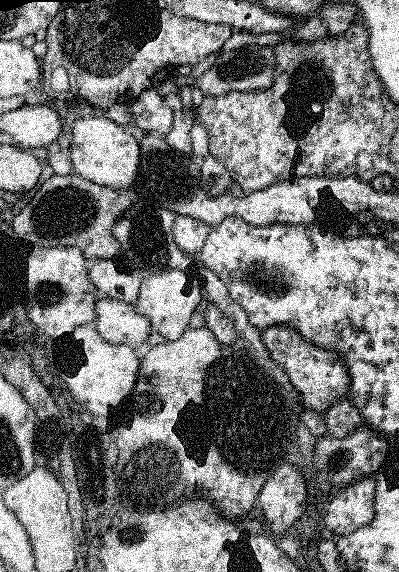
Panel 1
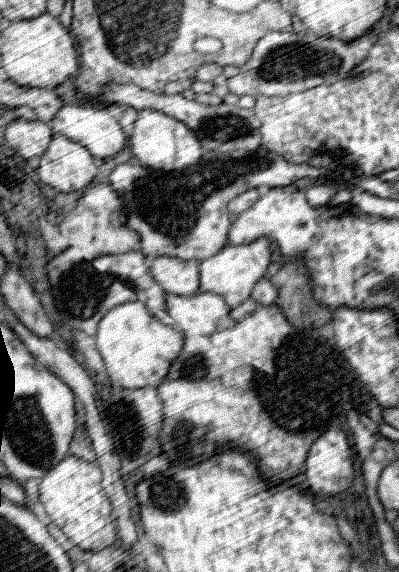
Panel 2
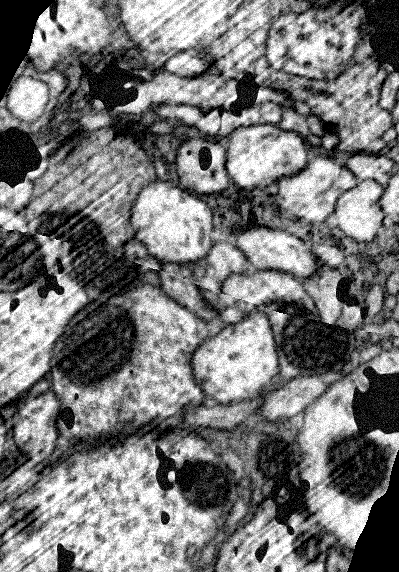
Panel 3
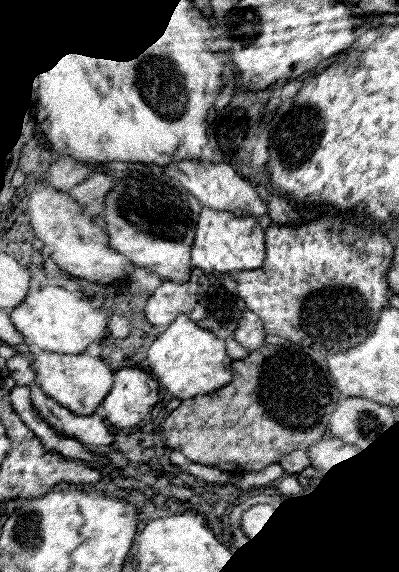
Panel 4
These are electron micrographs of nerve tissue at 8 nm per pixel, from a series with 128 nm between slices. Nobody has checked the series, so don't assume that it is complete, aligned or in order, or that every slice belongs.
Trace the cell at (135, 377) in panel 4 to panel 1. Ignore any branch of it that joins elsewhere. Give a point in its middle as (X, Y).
(188, 234)

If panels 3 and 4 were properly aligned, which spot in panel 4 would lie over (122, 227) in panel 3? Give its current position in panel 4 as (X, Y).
(233, 367)

